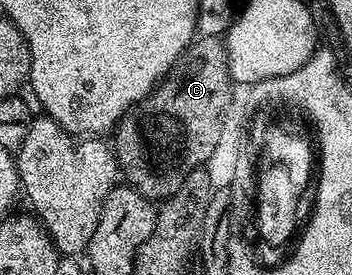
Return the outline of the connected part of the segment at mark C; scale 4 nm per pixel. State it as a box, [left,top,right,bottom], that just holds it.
[113,37,232,203]

